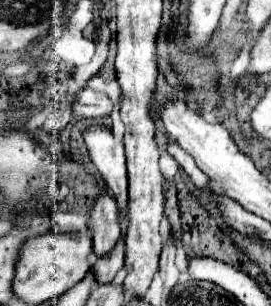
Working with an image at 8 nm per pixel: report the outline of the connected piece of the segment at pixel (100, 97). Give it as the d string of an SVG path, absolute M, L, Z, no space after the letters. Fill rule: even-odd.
M85 87L83 93L79 93L77 99L71 103L71 111L73 111L73 117L99 119L99 117L111 115L113 101L105 93L97 93L97 91Z

